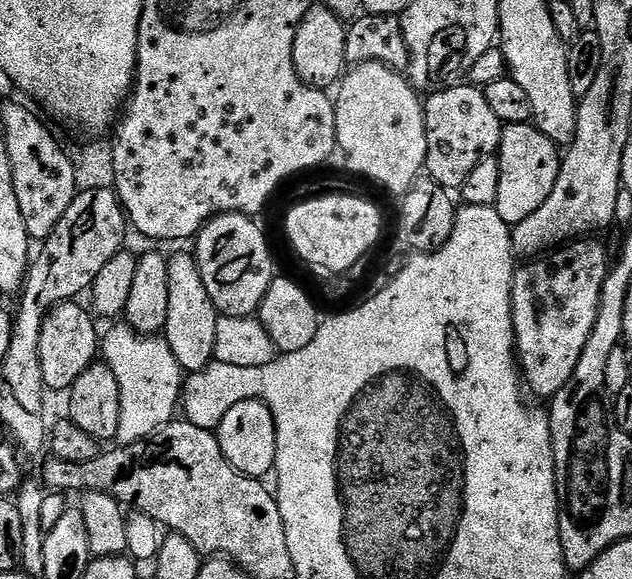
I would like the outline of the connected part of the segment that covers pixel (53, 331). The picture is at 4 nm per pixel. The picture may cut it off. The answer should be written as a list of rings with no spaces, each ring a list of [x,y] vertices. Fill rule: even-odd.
[[[76,301],[60,303],[44,318],[40,356],[42,381],[49,392],[67,392],[74,385],[74,381],[78,381],[78,377],[98,359],[98,331],[96,335],[95,323],[97,320],[90,314],[87,306],[79,307],[78,304]]]

